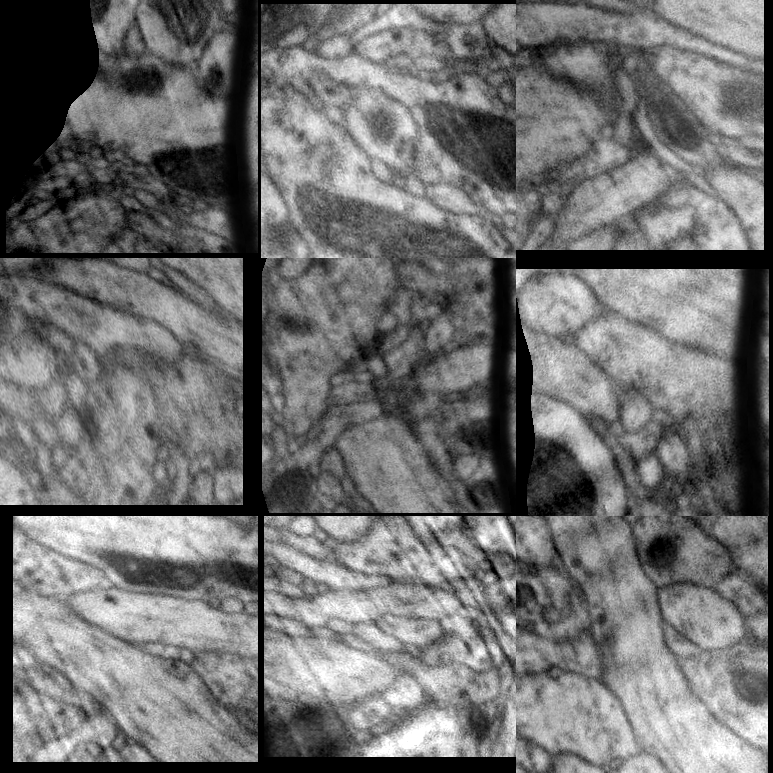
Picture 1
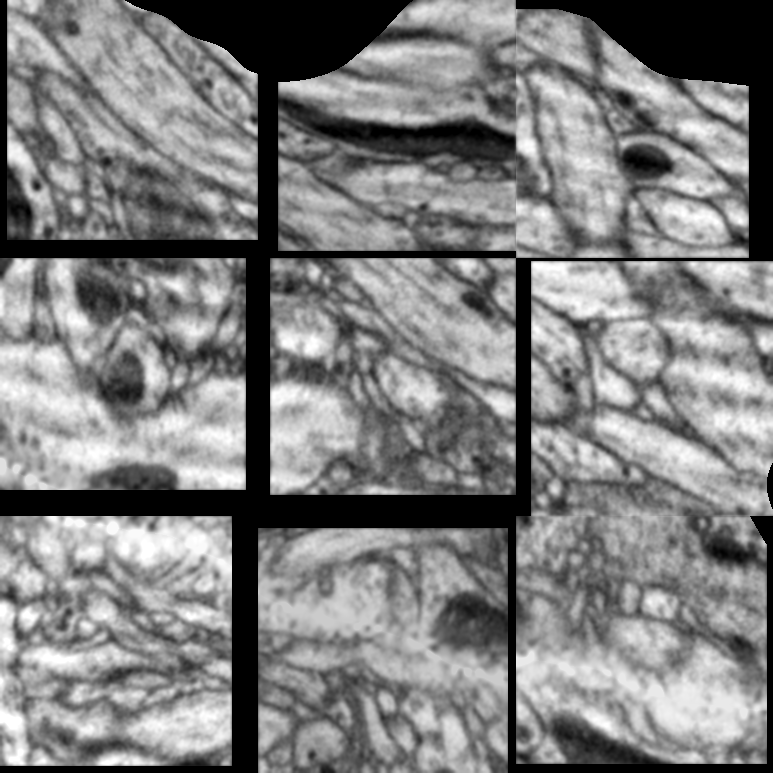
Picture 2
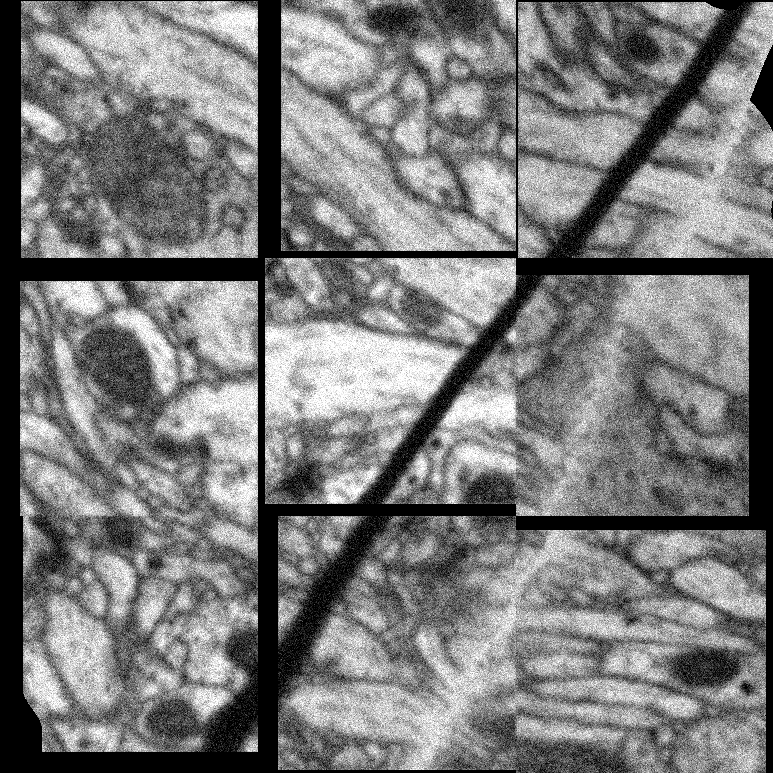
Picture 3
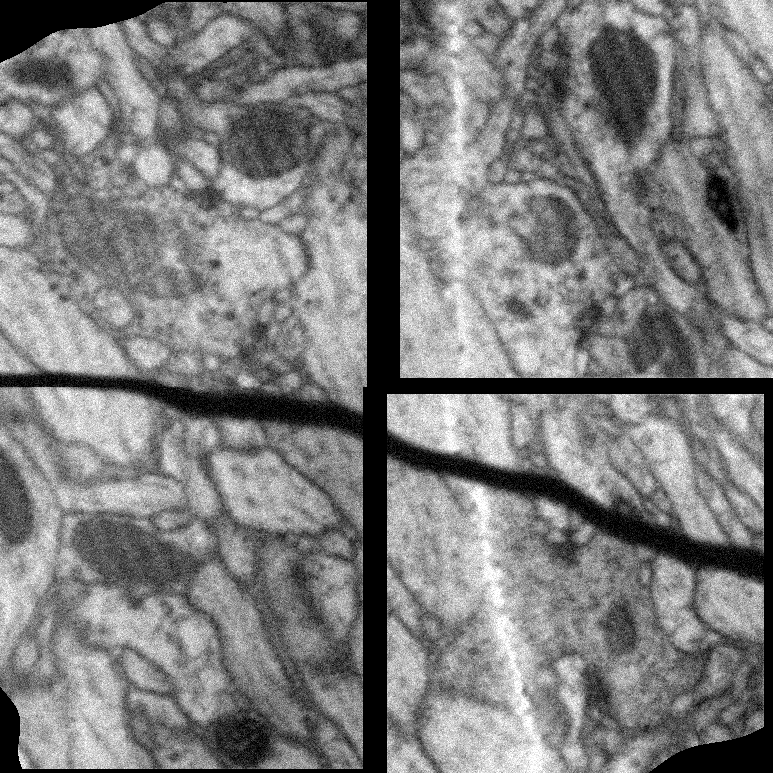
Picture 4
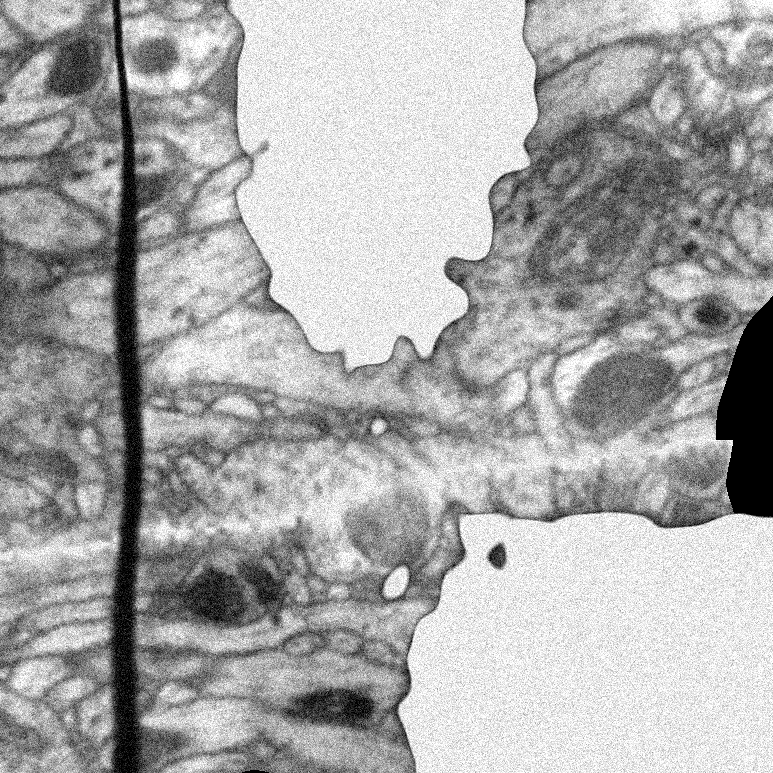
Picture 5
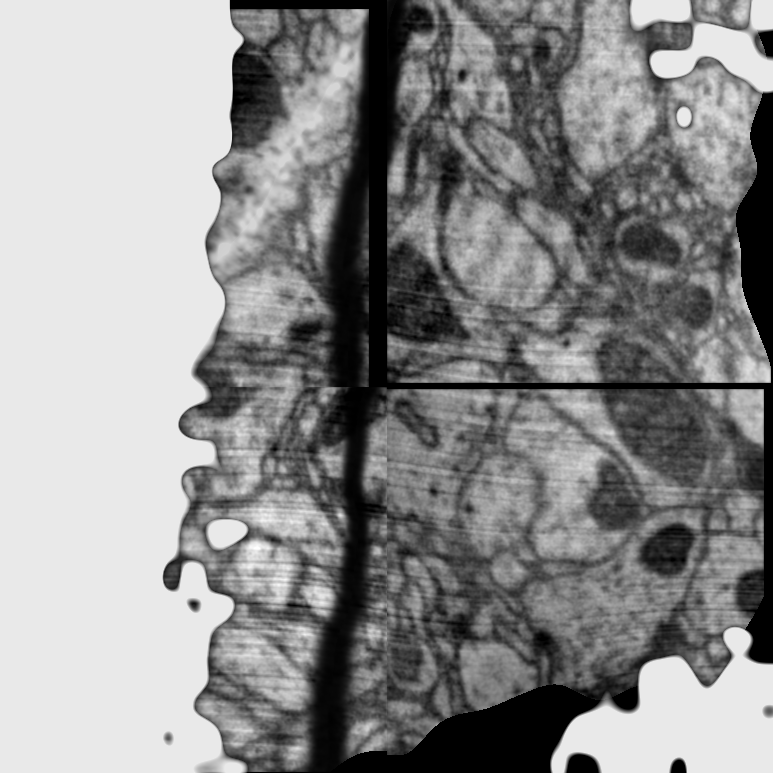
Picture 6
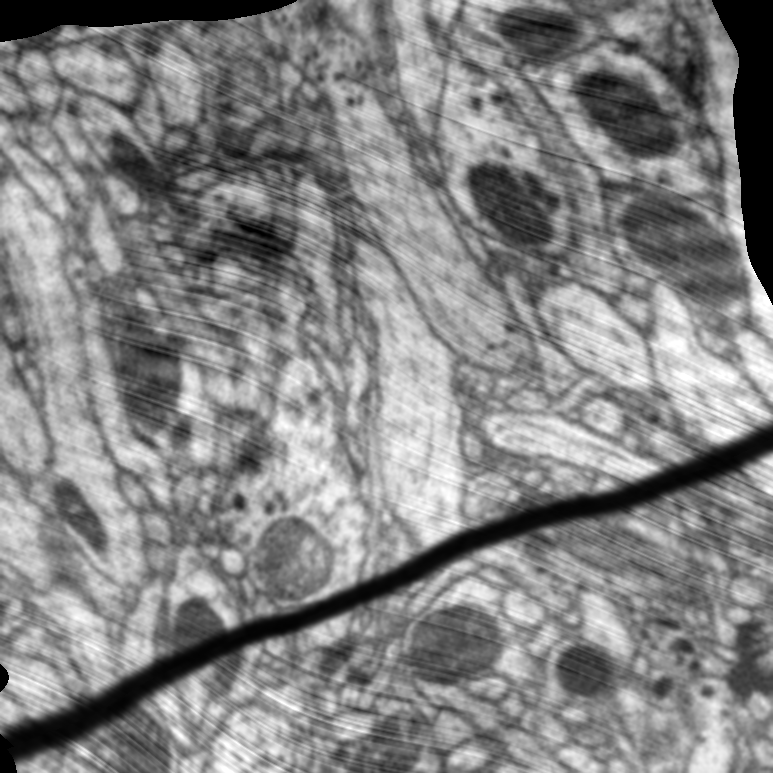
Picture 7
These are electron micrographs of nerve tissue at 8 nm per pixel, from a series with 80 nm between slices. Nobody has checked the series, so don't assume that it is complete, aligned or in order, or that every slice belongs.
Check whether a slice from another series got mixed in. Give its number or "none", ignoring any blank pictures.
6

